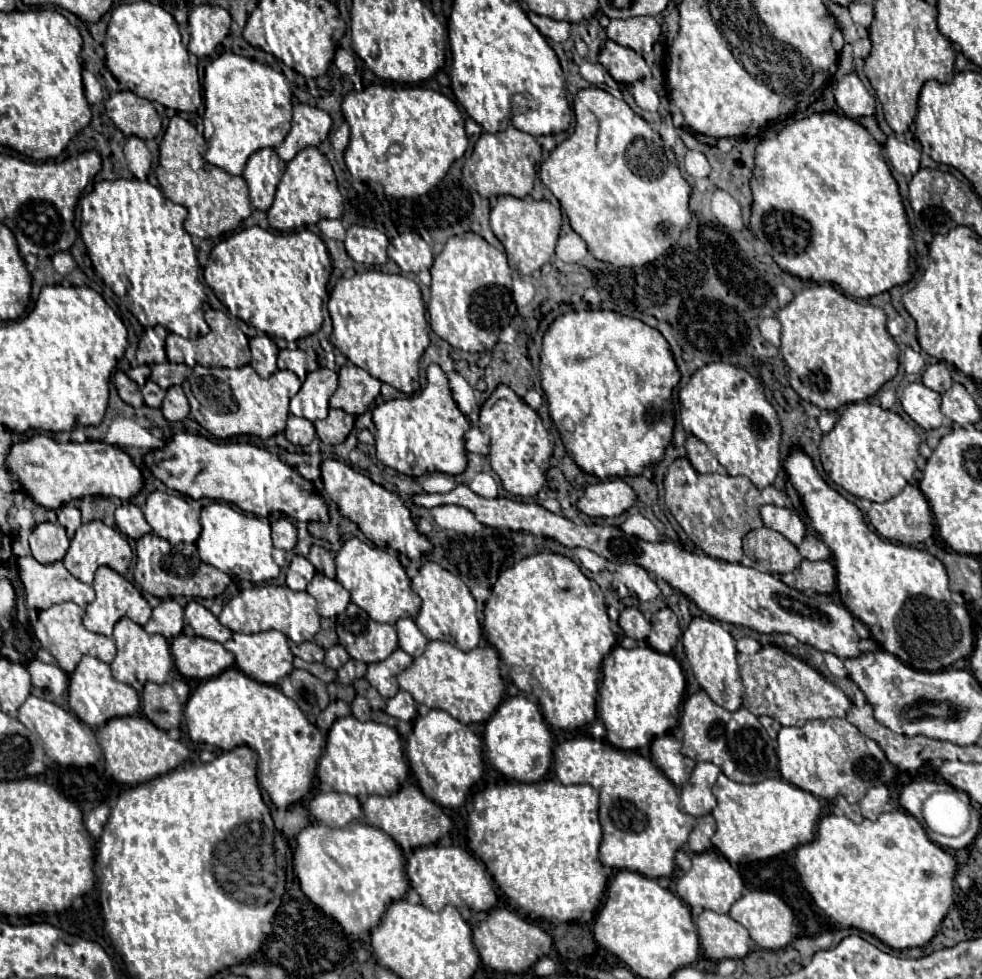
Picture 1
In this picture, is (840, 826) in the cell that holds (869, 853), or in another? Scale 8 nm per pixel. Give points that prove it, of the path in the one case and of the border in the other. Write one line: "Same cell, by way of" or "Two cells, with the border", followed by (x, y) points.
Same cell, by way of (855, 838)

